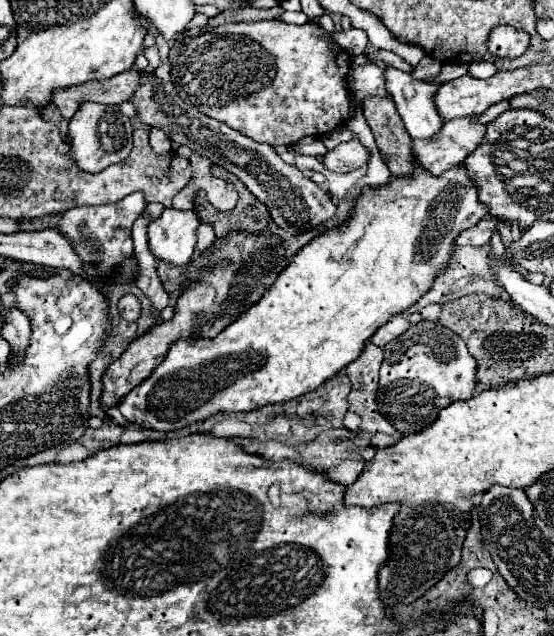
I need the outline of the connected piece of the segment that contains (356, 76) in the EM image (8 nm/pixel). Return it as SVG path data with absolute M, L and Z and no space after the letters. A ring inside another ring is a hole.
M365 62L361 66L353 66L351 74L349 74L349 82L351 82L353 96L355 96L357 102L361 102L365 98L371 98L371 96L391 98L387 86L385 86L383 70L373 62Z

